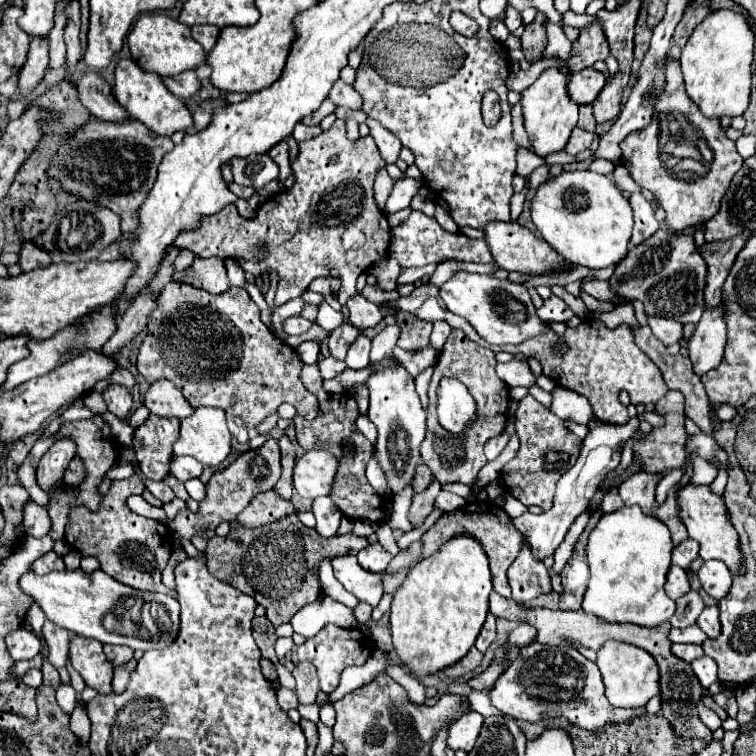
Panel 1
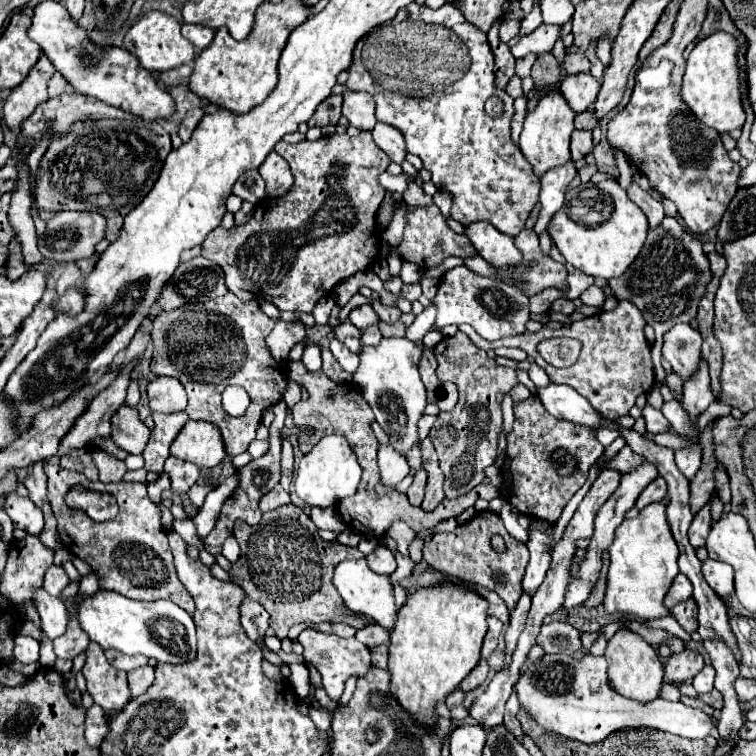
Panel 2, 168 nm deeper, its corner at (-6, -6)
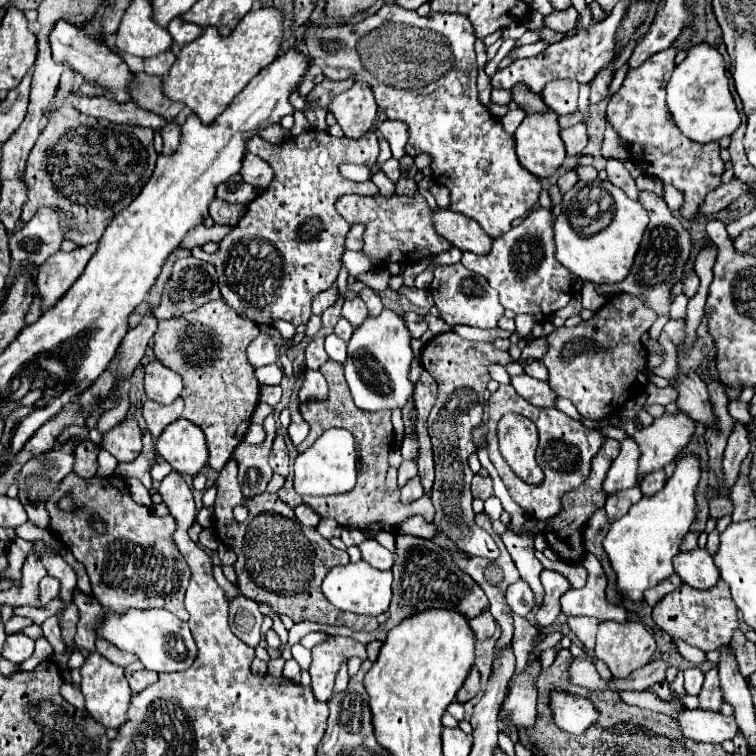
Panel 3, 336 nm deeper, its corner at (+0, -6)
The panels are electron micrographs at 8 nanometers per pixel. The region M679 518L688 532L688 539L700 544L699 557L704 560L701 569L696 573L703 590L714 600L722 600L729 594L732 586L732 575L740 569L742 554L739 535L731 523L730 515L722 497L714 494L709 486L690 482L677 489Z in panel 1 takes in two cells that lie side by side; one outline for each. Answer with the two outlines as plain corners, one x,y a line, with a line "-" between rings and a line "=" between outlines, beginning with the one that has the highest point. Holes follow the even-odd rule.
689,481
677,489
676,501
679,506
679,518
687,529
688,539
700,544
699,557
704,561
721,560
730,568
732,575
738,573
742,561
739,535
731,523
722,497
714,494
709,486
698,486
=
721,560
704,561
696,573
703,590
714,600
722,600
729,594
732,586
732,572

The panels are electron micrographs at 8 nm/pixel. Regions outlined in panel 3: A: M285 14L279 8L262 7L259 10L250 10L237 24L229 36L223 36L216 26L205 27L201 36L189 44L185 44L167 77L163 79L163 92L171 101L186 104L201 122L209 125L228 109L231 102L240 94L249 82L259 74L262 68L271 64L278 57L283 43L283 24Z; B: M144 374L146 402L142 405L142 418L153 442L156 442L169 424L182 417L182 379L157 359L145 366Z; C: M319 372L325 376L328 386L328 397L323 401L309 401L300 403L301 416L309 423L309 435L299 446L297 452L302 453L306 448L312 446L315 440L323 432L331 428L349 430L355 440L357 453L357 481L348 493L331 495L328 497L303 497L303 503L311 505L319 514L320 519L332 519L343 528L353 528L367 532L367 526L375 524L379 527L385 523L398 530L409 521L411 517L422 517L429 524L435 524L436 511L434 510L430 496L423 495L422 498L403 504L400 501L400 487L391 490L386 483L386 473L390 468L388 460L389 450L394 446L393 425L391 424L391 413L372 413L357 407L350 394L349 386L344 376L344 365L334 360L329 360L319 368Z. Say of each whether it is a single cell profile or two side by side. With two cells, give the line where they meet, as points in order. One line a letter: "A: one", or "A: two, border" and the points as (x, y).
A: one
B: two, border (180, 397), (166, 404), (146, 399)
C: one

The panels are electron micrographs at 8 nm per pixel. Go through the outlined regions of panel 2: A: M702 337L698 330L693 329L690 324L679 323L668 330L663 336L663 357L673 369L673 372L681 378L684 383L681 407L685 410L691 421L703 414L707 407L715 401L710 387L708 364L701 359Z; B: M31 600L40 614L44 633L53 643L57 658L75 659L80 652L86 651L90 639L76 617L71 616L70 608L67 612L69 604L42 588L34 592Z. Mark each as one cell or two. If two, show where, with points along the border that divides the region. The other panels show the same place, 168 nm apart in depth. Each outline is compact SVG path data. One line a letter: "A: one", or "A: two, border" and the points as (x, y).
A: two, border (702, 359), (695, 371), (683, 382)
B: two, border (71, 616), (66, 623), (65, 631), (60, 636), (51, 640)

